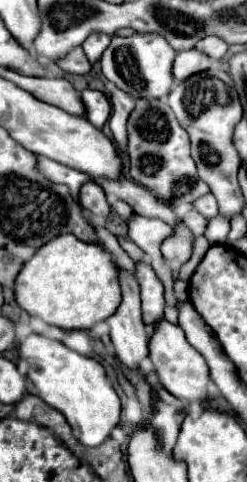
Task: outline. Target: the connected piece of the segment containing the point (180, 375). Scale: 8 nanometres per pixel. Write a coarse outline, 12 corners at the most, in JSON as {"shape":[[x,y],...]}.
{"shape":[[160,321],[150,359],[188,403],[210,401],[210,369],[178,325]]}

